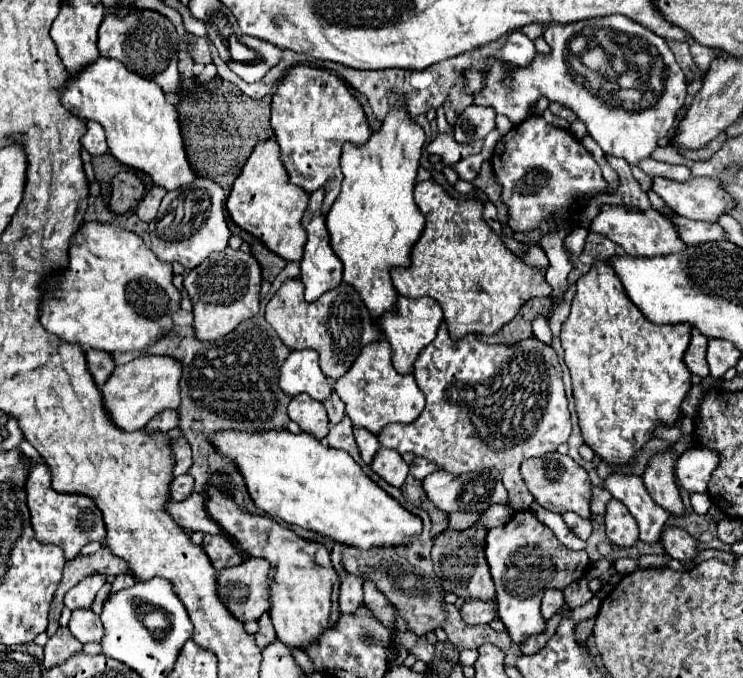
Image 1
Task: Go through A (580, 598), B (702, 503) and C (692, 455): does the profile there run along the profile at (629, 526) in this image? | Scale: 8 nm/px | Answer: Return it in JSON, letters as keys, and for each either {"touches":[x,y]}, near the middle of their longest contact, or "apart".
{"A":"apart","B":"apart","C":"apart"}

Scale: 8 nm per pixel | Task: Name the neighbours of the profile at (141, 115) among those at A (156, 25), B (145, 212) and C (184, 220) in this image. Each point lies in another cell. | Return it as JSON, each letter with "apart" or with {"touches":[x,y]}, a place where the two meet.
{"A":{"touches":[134,72]},"B":{"touches":[158,186]},"C":{"touches":[182,186]}}

